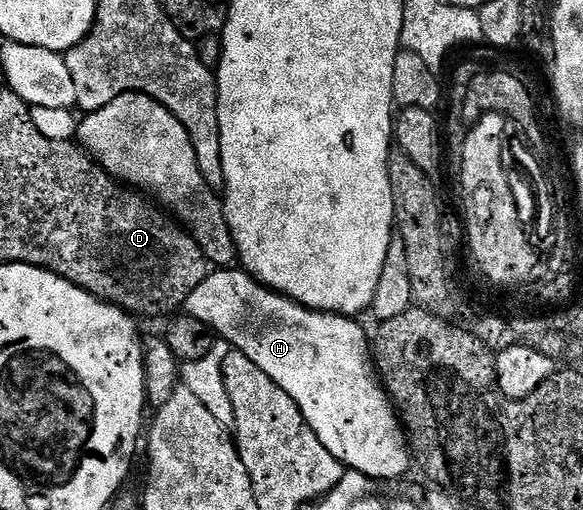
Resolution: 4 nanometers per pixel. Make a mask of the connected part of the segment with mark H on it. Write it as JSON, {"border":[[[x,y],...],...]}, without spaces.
{"border":[[[221,267],[210,272],[203,283],[185,300],[188,316],[207,323],[220,340],[229,342],[236,352],[247,355],[255,367],[259,367],[301,408],[305,422],[315,431],[319,443],[335,455],[345,469],[362,472],[370,479],[386,477],[393,481],[404,478],[411,462],[411,441],[405,432],[381,384],[377,366],[373,363],[371,337],[360,325],[360,320],[342,317],[339,313],[327,313],[309,309],[297,301],[267,288],[257,278],[241,267]]]}

